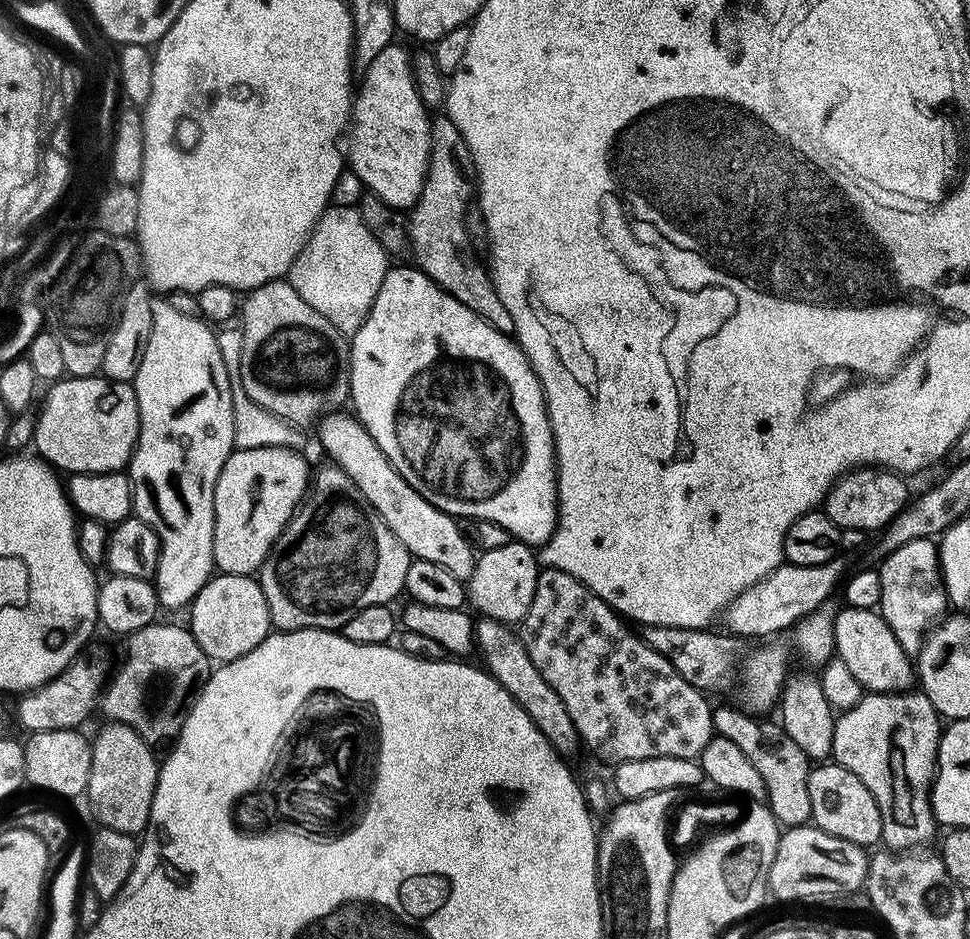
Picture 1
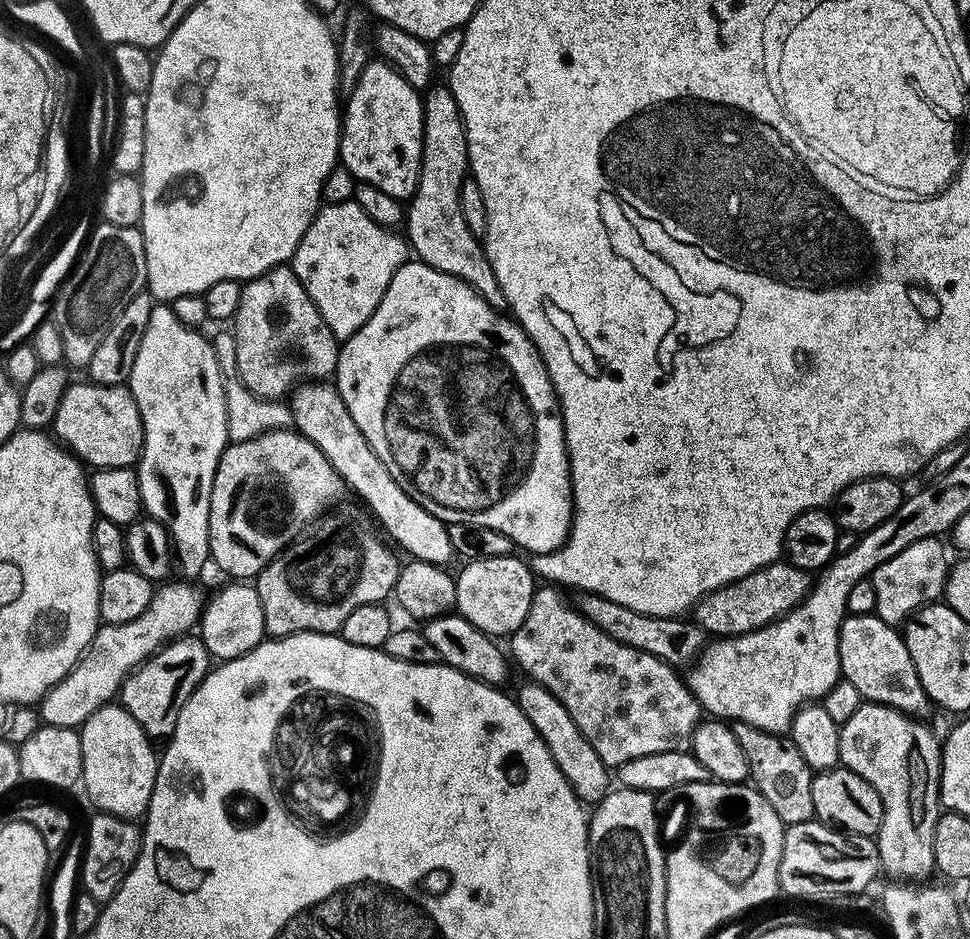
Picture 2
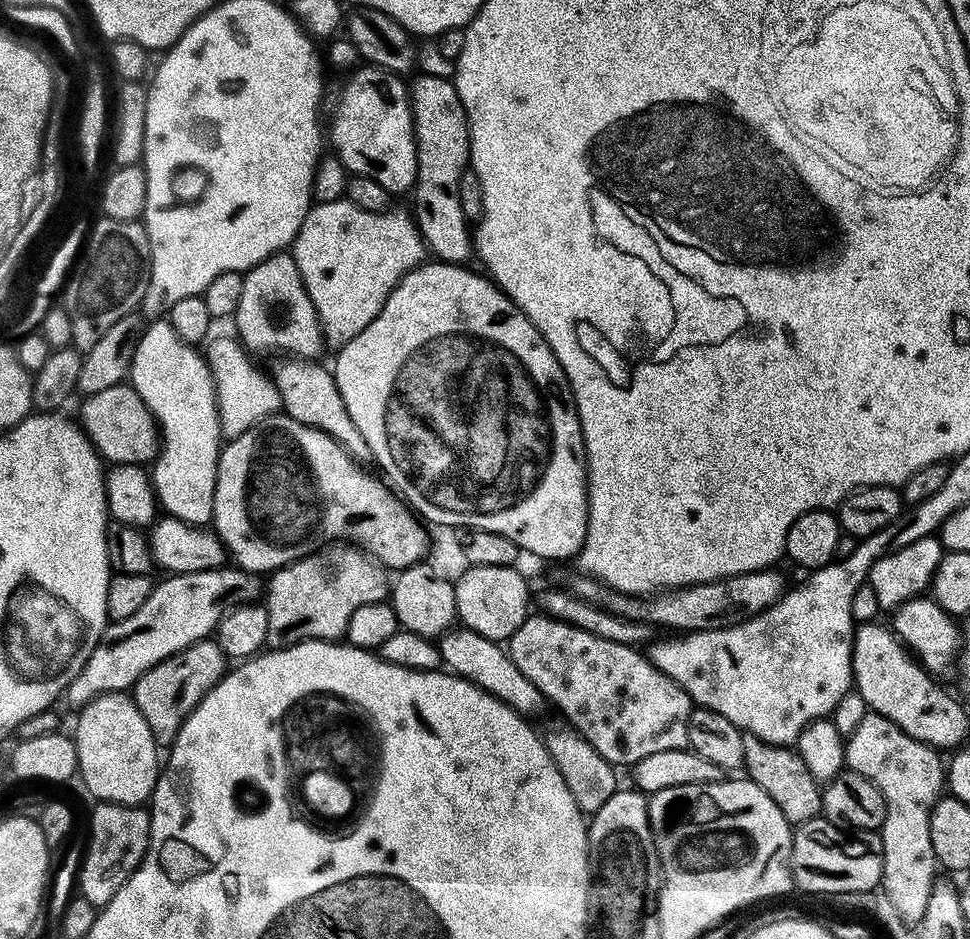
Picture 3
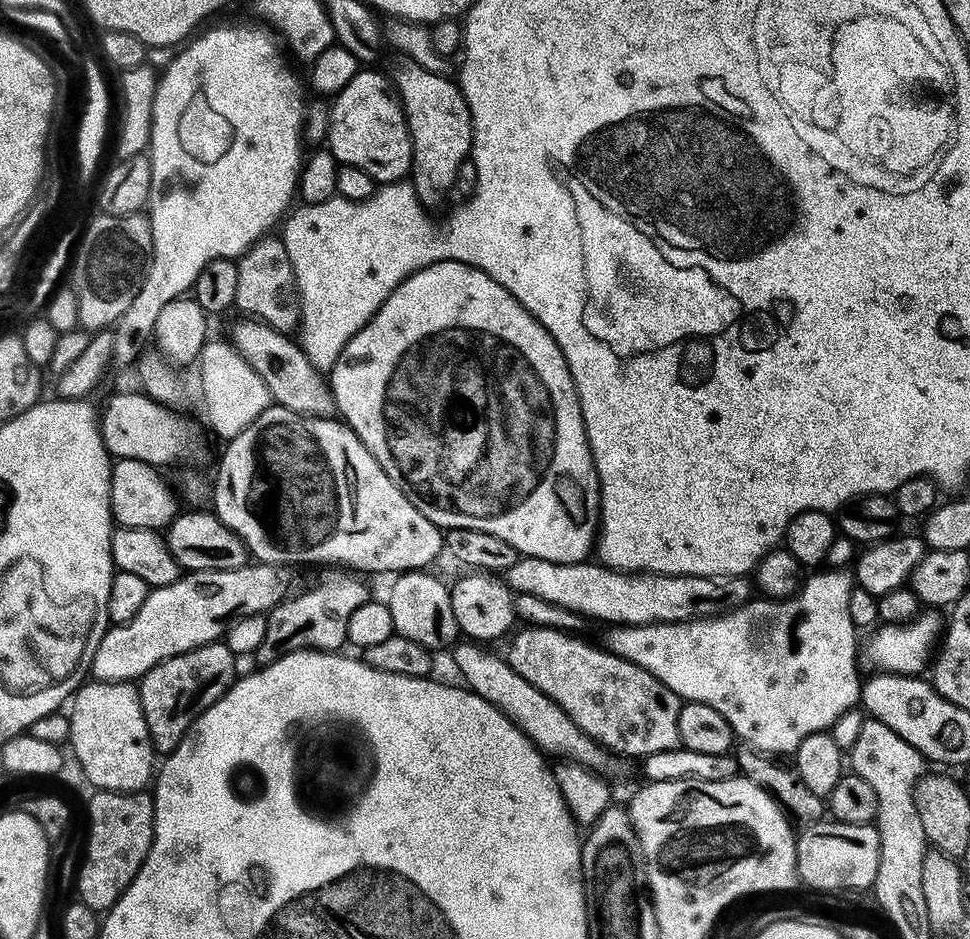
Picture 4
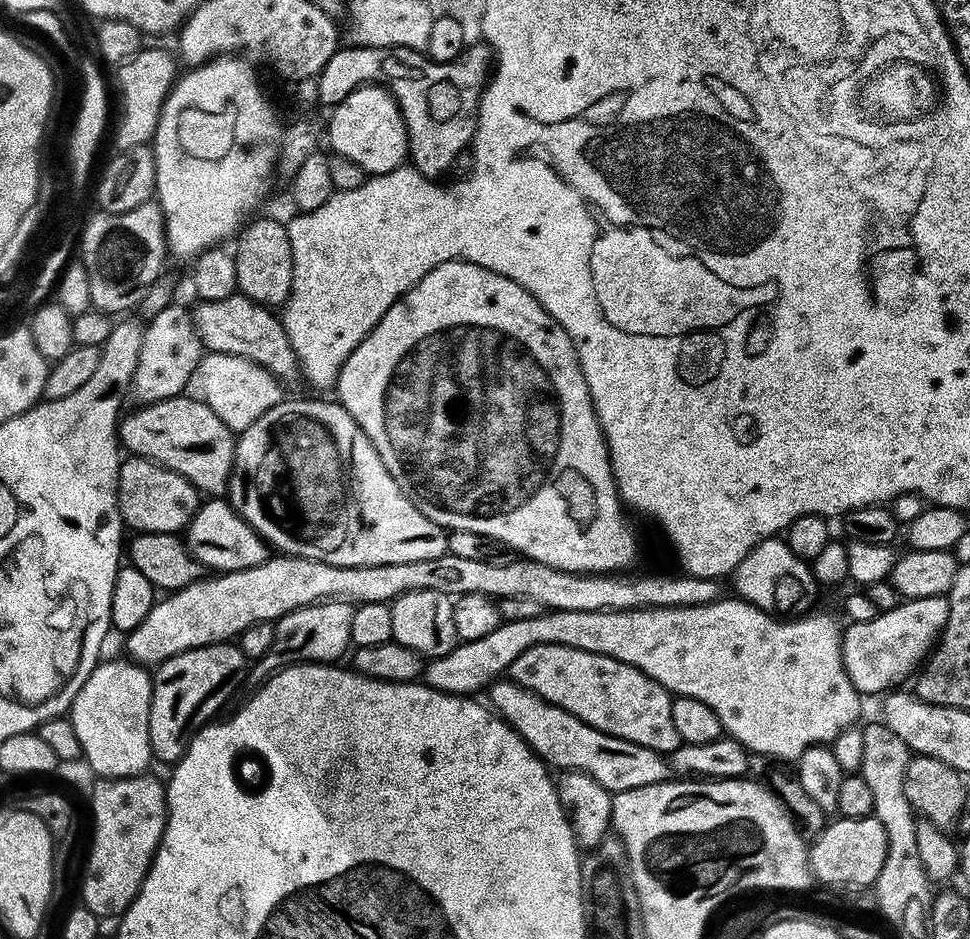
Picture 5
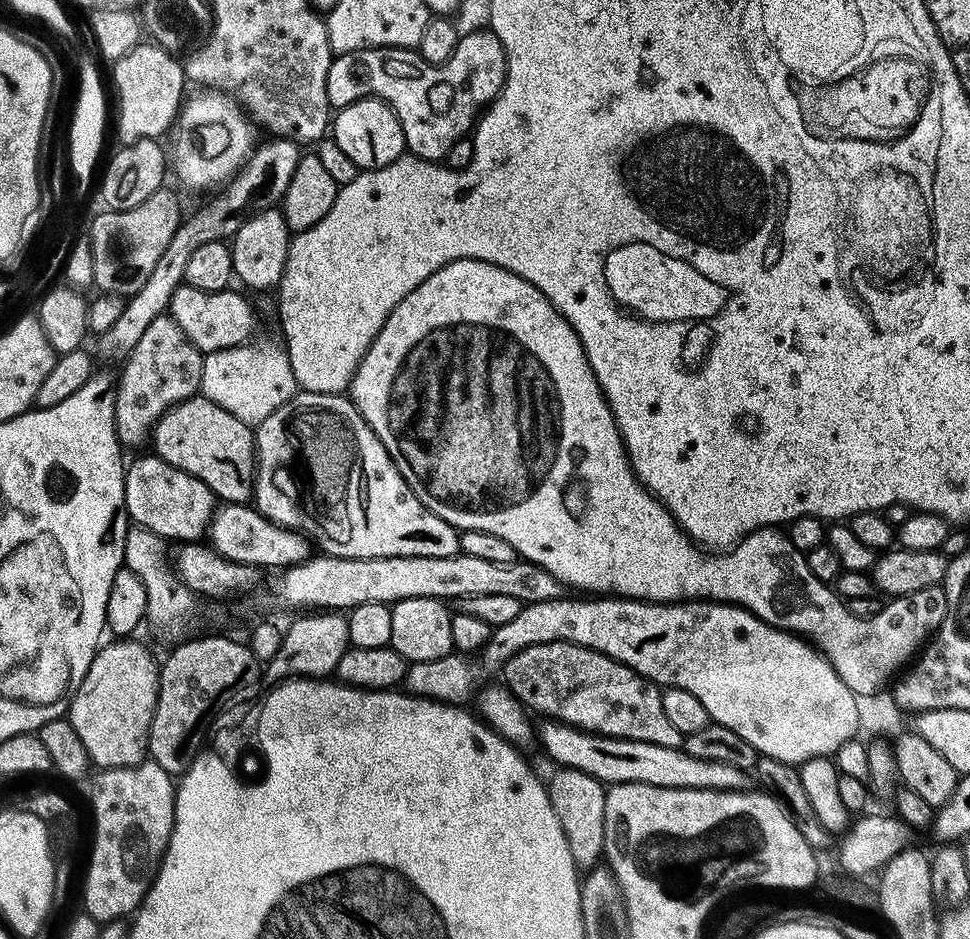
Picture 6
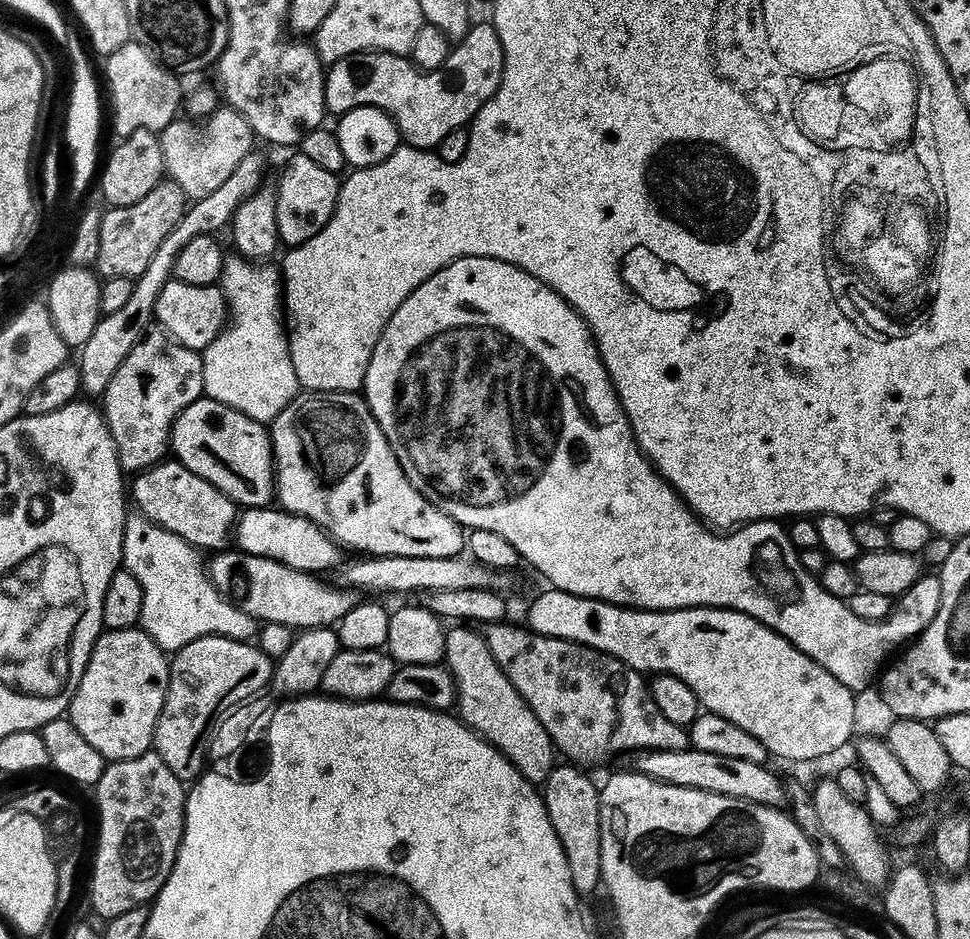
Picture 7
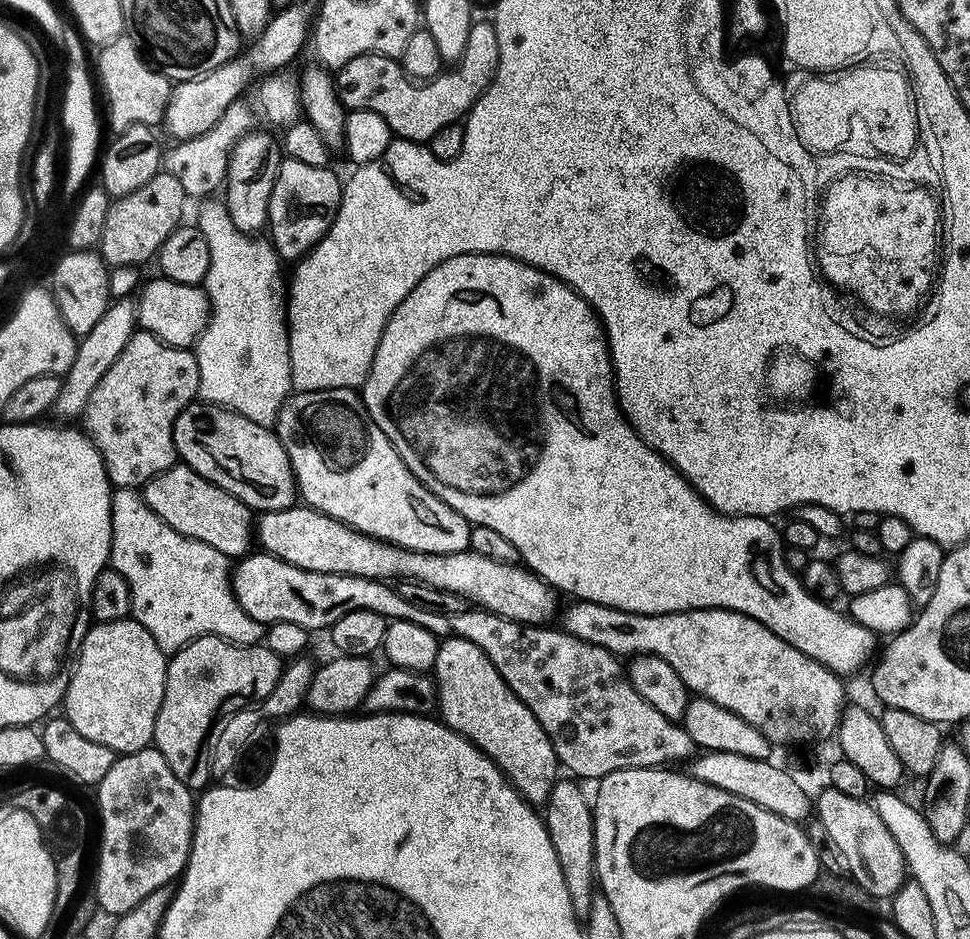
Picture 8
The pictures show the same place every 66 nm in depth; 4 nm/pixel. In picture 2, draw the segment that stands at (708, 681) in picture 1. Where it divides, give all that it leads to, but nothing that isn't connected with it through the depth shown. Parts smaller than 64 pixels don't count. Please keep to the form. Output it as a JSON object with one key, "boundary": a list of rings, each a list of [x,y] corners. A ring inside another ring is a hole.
{"boundary":[[[593,592],[575,593],[574,606],[598,630],[610,634],[618,642],[626,646],[634,646],[646,654],[654,654],[660,660],[667,660],[673,666],[688,666],[695,661],[698,655],[696,648],[696,635],[701,635],[701,628],[688,618],[675,616],[643,616],[626,606],[618,606],[618,602],[610,602]]]}

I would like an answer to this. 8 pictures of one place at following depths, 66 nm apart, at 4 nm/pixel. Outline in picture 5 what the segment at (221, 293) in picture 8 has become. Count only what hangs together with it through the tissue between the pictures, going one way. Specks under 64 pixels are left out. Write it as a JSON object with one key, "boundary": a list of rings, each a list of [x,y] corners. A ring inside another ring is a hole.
{"boundary":[[[207,353],[200,361],[198,384],[202,386],[202,398],[214,410],[218,418],[235,433],[248,429],[266,410],[279,404],[284,398],[281,383],[264,367],[252,360],[236,355]]]}

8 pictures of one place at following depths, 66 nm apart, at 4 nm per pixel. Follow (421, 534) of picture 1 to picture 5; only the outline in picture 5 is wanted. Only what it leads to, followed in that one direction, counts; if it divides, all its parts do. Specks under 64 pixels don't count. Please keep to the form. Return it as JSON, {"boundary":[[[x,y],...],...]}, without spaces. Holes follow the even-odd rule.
{"boundary":[[[239,294],[222,298],[219,302],[201,300],[195,306],[197,308],[191,309],[192,321],[201,345],[209,353],[236,355],[252,360],[280,382],[301,379],[300,363],[290,346],[284,321],[273,309],[263,304],[255,304],[249,296]]]}

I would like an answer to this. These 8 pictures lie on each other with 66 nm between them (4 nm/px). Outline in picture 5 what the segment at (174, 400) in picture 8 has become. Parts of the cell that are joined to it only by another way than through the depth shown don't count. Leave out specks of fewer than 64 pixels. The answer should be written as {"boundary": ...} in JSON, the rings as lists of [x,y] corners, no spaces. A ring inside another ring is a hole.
{"boundary":[[[171,302],[144,324],[142,350],[138,350],[138,366],[130,385],[131,395],[136,395],[141,405],[181,395],[191,380],[193,383],[200,367],[202,345],[192,321],[192,313],[187,307],[179,308],[177,304]]]}

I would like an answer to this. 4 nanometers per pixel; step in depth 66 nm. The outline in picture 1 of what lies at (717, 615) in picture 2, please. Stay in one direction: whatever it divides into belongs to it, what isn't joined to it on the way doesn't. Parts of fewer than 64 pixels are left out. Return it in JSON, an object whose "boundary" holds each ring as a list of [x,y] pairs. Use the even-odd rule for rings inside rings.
{"boundary":[[[837,558],[830,562],[822,562],[822,566],[794,566],[787,562],[781,562],[774,570],[770,570],[770,574],[766,574],[761,580],[755,580],[746,590],[742,590],[730,603],[722,613],[722,621],[729,633],[733,637],[740,636],[764,636],[760,638],[772,638],[775,632],[787,633],[795,628],[796,623],[802,618],[816,612],[817,609],[823,607],[831,596],[832,591],[841,587],[842,581],[845,579],[848,564],[843,558]]]}

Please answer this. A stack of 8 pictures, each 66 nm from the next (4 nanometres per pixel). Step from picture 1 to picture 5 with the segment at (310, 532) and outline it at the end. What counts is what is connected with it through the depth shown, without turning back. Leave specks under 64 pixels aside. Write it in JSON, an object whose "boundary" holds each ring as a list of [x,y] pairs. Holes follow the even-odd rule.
{"boundary":[[[321,600],[318,604],[287,612],[275,621],[270,650],[266,650],[266,654],[262,654],[257,660],[251,661],[246,672],[247,683],[259,686],[275,672],[280,672],[291,664],[331,664],[339,661],[339,656],[344,651],[347,653],[352,644],[352,609],[353,605],[347,600]]]}

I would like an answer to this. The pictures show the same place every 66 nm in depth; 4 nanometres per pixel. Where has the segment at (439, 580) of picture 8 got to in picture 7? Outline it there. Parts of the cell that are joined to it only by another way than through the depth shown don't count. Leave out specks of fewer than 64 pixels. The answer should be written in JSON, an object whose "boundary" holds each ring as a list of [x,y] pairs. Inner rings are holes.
{"boundary":[[[279,506],[244,508],[236,517],[234,544],[237,549],[251,556],[274,558],[294,570],[324,574],[327,568],[339,569],[341,545],[325,529],[319,528],[304,516],[294,516]]]}

